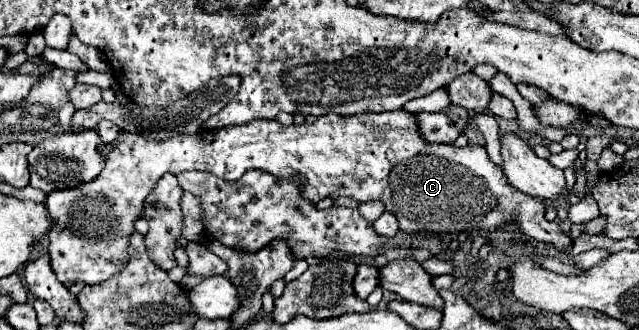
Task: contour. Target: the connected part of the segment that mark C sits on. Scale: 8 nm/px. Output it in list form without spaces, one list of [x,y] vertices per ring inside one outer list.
[[[405,110],[383,112],[383,114],[355,114],[355,116],[337,116],[327,114],[317,118],[315,124],[289,126],[283,128],[275,120],[253,120],[251,124],[217,128],[211,130],[211,142],[205,142],[201,132],[197,134],[173,134],[163,140],[147,140],[141,132],[119,130],[119,144],[101,144],[99,154],[105,158],[103,172],[85,184],[75,188],[55,190],[47,194],[47,210],[53,220],[49,230],[49,256],[51,268],[57,278],[65,282],[85,282],[99,284],[111,276],[119,276],[123,266],[129,260],[129,234],[135,232],[135,220],[141,216],[143,200],[153,190],[157,180],[165,174],[181,174],[187,170],[199,170],[215,174],[221,180],[233,182],[239,180],[247,170],[263,170],[279,178],[295,180],[297,174],[307,182],[303,184],[303,198],[317,204],[323,198],[339,198],[349,196],[357,202],[379,200],[385,204],[389,212],[399,220],[399,228],[405,234],[471,234],[475,230],[495,230],[507,224],[515,224],[527,238],[539,242],[551,242],[557,250],[571,248],[571,238],[561,232],[561,228],[549,220],[545,220],[545,200],[535,200],[535,196],[527,196],[525,192],[515,190],[503,170],[491,162],[487,150],[477,144],[467,144],[457,148],[453,144],[427,144],[419,136],[419,124],[415,124],[415,116]]]

